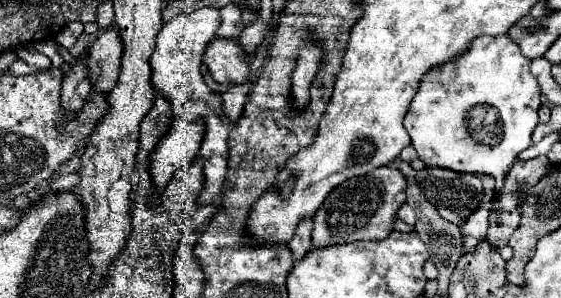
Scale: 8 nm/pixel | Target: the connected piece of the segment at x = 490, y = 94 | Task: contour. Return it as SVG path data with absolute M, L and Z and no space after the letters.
M477 37L467 53L433 69L421 83L407 115L405 129L411 145L427 167L445 167L457 173L483 173L495 179L495 191L503 189L509 165L515 157L531 145L531 135L537 125L537 109L541 105L541 91L537 79L529 69L531 61L521 55L519 47L507 37Z

